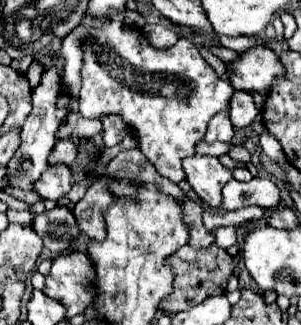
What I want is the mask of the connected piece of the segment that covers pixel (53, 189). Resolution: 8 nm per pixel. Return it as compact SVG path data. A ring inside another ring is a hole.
M66 164L50 166L34 184L34 192L44 200L58 200L72 188L72 170Z

